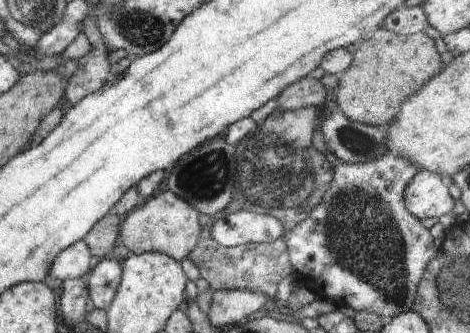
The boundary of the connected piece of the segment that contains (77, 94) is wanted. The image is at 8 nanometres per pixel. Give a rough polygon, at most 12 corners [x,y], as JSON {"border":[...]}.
{"border":[[95,17],[82,32],[91,49],[78,59],[64,101],[73,106],[112,80],[109,51]]}

